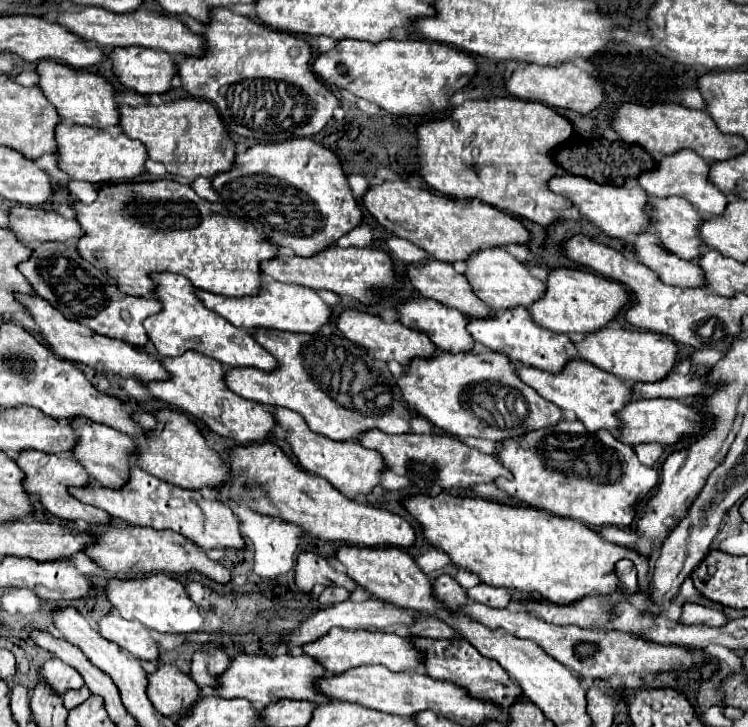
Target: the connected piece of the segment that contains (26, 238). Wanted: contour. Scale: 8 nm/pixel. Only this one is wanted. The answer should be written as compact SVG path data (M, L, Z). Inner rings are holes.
M17 206L9 214L11 230L25 244L31 242L67 242L79 240L83 230L77 220L67 220L57 212L47 212L43 208Z

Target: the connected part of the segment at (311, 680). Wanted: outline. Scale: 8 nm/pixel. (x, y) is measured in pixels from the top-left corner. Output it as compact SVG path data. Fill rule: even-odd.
M239 654L235 660L231 660L227 672L219 676L219 688L217 694L221 698L245 698L251 704L259 702L259 708L265 708L269 704L275 704L277 700L311 700L315 704L331 702L319 688L317 680L325 678L329 672L315 662L315 658L307 654L283 654L283 656L251 656L251 654Z

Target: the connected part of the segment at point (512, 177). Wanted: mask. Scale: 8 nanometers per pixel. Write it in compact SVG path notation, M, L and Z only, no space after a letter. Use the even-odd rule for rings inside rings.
M491 98L491 100L467 100L463 102L461 106L455 106L451 110L449 116L445 118L439 118L439 120L429 120L429 122L423 122L419 128L417 128L417 138L419 138L419 168L421 168L421 176L423 180L435 188L437 192L449 196L449 198L461 198L461 200L473 200L477 198L479 202L485 202L485 204L491 204L499 210L507 210L509 214L513 216L519 216L519 218L527 218L535 224L541 224L541 226L551 226L555 224L559 218L561 218L561 212L563 210L569 210L573 208L573 202L559 196L559 194L553 194L547 186L547 182L553 178L553 176L559 176L561 170L559 166L555 166L555 158L551 158L551 150L555 150L555 146L563 146L563 142L569 142L573 138L573 126L571 122L557 114L555 110L547 108L545 104L539 104L539 102L529 102L529 100L517 100L517 98Z

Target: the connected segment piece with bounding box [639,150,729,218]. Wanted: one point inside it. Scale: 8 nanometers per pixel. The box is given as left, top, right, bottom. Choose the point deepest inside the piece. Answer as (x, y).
(686, 174)

